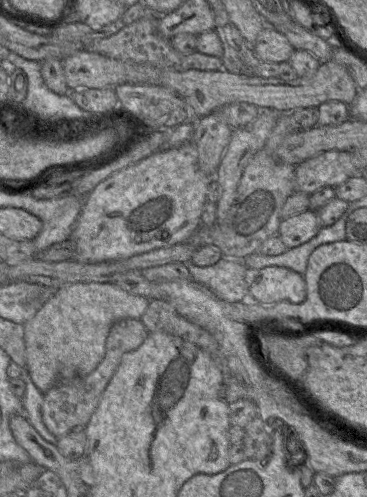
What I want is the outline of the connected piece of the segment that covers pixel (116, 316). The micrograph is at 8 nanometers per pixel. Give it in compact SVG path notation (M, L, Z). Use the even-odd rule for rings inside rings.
M75 282L56 289L37 313L23 324L25 370L32 382L45 393L60 379L91 373L105 355L112 325L122 319L140 319L150 300L107 282Z

